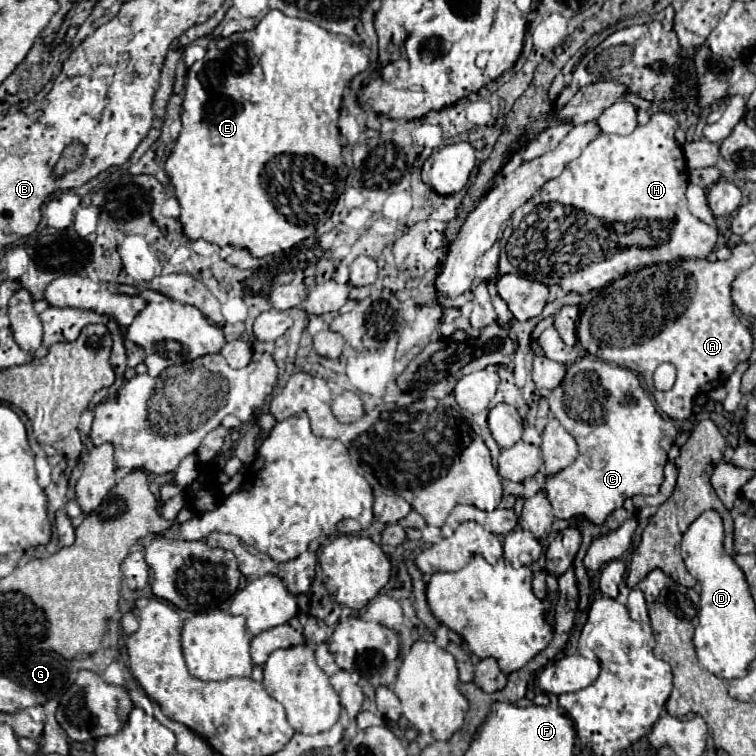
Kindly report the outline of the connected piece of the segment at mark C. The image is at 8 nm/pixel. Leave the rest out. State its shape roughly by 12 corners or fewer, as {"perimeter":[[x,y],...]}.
{"perimeter":[[581,358],[549,408],[579,446],[559,520],[657,494],[677,428],[639,376]]}

